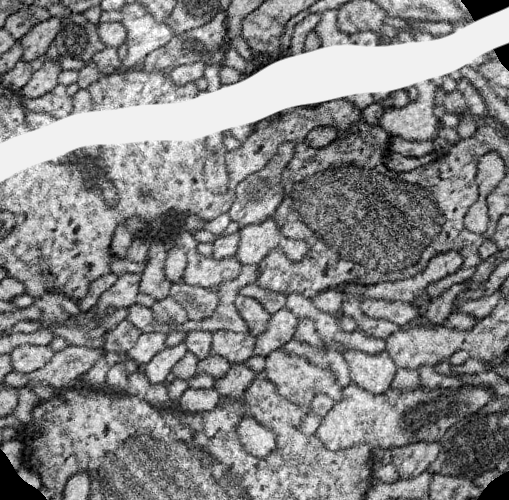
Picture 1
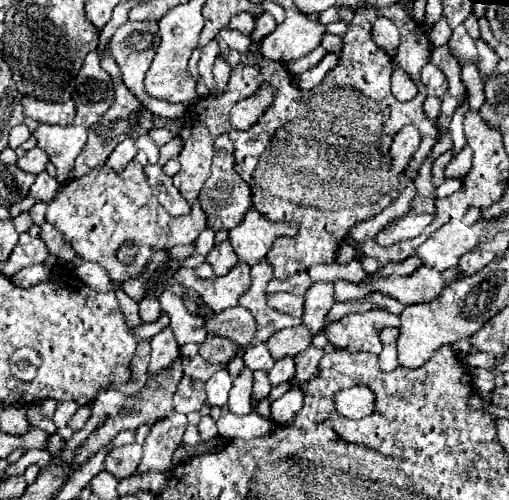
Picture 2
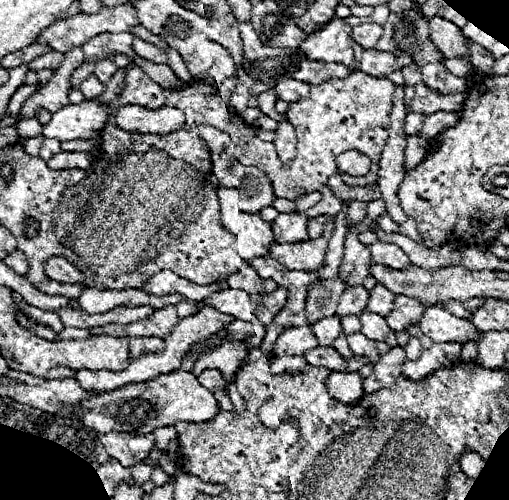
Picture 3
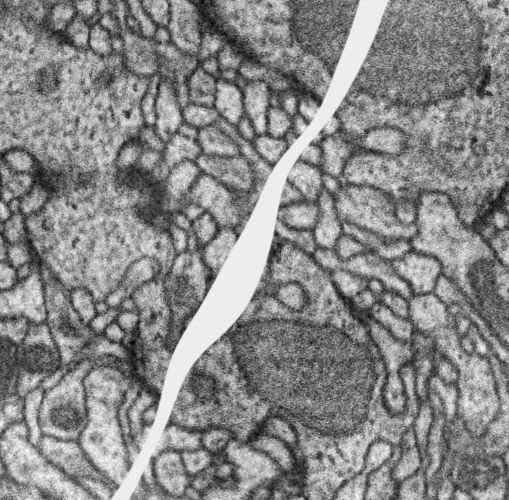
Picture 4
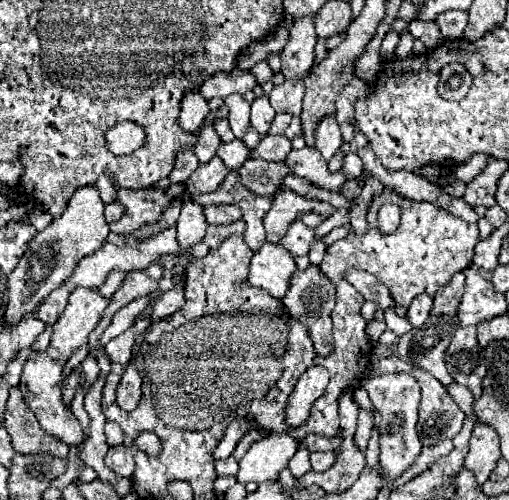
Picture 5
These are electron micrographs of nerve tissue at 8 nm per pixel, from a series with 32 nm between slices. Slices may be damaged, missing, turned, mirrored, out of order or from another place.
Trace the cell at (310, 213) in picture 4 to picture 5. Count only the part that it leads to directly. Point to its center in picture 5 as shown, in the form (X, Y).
(223, 215)

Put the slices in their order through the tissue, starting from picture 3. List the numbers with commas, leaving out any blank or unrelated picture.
3, 5, 2, 1, 4

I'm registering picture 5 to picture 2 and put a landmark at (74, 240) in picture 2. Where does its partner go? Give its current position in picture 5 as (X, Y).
(442, 213)

